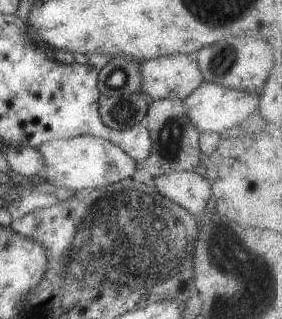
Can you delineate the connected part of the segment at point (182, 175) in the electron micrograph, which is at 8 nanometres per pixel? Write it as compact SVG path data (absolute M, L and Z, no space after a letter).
M194 171L169 172L153 179L153 187L163 197L198 217L205 212L207 202L213 197L210 181Z

